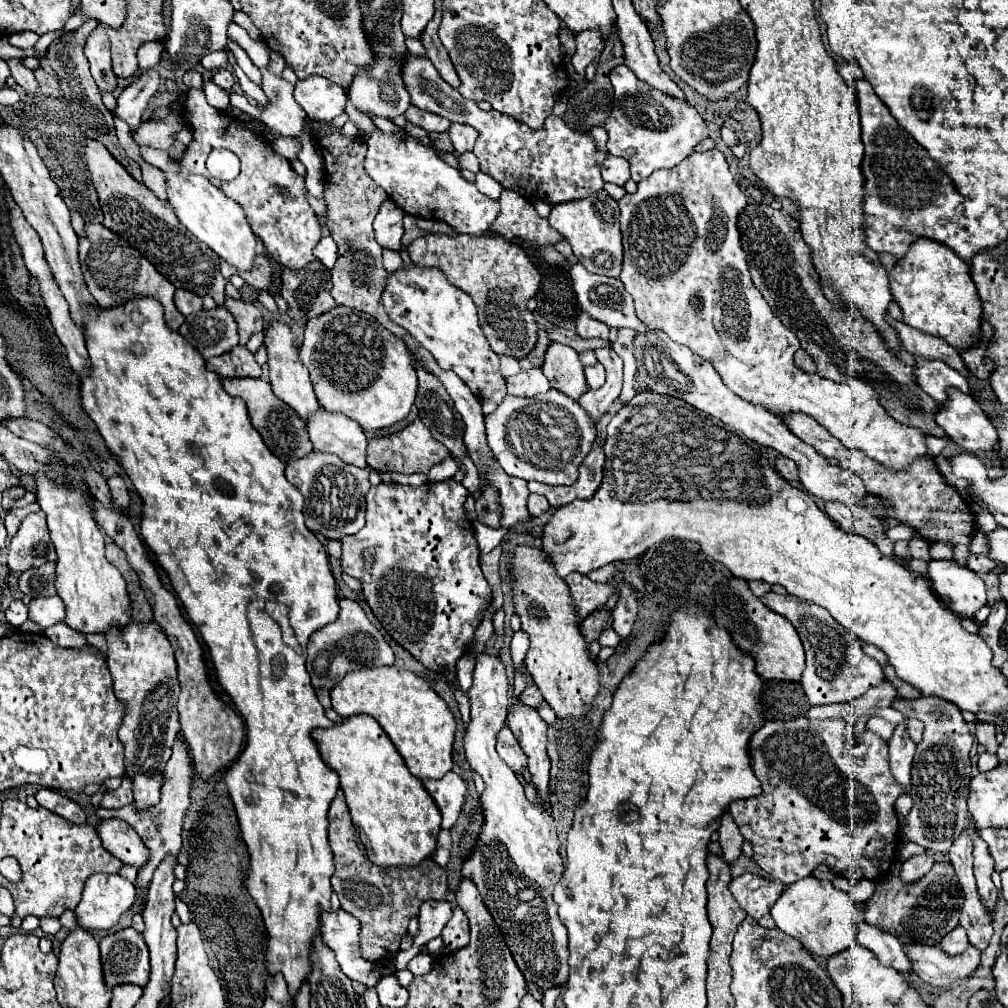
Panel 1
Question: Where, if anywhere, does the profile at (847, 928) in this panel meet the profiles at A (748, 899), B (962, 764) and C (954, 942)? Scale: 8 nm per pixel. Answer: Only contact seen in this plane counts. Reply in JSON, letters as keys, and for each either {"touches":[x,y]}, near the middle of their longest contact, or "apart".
{"A":{"touches":[773,905]},"B":"apart","C":"apart"}

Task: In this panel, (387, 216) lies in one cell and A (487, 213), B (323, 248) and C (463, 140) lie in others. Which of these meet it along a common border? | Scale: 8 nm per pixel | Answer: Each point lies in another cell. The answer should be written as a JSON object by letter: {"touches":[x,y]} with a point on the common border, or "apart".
{"A":{"touches":[396,204]},"B":"apart","C":"apart"}

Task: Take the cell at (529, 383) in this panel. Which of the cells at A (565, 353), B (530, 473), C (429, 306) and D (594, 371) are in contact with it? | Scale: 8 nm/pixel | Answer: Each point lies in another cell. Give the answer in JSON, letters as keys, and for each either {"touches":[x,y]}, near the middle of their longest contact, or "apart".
{"A":{"touches":[545,377]},"B":{"touches":[528,397]},"C":{"touches":[506,386]},"D":"apart"}

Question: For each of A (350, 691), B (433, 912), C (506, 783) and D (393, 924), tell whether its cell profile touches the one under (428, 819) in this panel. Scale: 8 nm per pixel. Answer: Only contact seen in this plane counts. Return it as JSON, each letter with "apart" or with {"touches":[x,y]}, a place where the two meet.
{"A":{"touches":[389,739]},"B":"apart","C":"apart","D":{"touches":[356,831]}}

